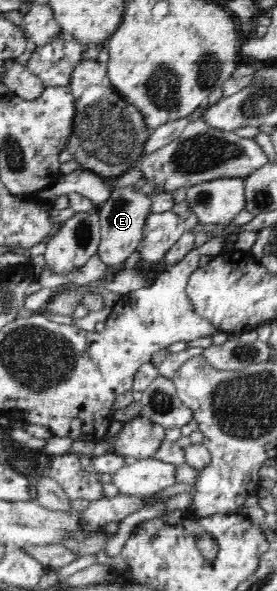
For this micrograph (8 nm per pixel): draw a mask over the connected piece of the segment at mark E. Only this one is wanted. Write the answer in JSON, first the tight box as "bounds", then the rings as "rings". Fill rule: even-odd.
{"bounds":[97,185,152,267],"rings":[[[134,185],[128,187],[114,187],[110,197],[97,208],[100,215],[101,240],[97,247],[97,254],[104,265],[116,267],[124,263],[132,253],[137,251],[142,241],[146,219],[152,213],[151,193],[136,192]]]}

